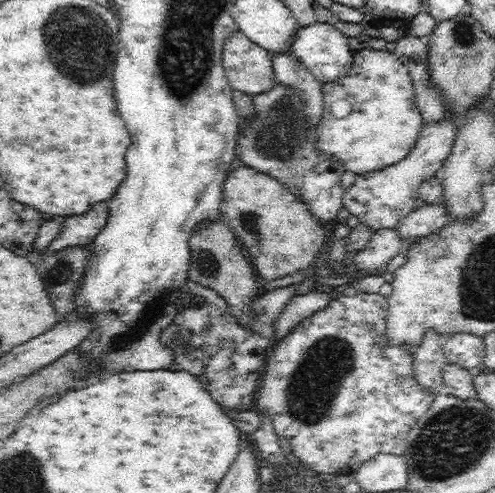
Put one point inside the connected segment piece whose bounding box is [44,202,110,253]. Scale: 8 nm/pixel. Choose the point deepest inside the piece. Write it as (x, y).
(78, 230)

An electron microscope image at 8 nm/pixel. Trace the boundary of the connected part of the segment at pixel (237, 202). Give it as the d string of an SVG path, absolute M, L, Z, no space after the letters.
M243 165L236 170L229 170L223 183L223 190L220 204L221 216L226 216L227 220L230 220L236 236L244 242L246 248L242 246L242 249L247 253L259 280L264 282L274 280L310 266L320 256L322 248L327 246L326 230L324 229L326 224L314 219L307 204L273 176Z

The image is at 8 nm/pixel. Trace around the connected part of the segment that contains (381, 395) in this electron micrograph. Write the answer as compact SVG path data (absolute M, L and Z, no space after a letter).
M362 290L358 294L344 294L336 300L322 308L320 312L308 316L308 319L302 320L294 330L291 330L275 342L273 353L267 360L265 374L261 377L260 386L254 394L254 407L258 414L264 413L272 419L272 425L276 434L287 438L291 445L292 457L300 460L320 473L337 475L340 473L355 472L369 458L378 454L404 455L406 451L406 438L416 420L420 418L429 408L434 394L426 390L415 377L413 369L412 346L409 344L396 344L391 346L386 338L385 320L388 314L388 299L379 293L366 293Z

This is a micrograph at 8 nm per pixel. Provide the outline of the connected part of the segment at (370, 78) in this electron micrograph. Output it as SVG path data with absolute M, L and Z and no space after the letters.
M369 47L356 50L348 76L322 85L324 106L315 147L337 158L344 172L355 175L383 170L404 159L425 124L409 74L394 52Z

